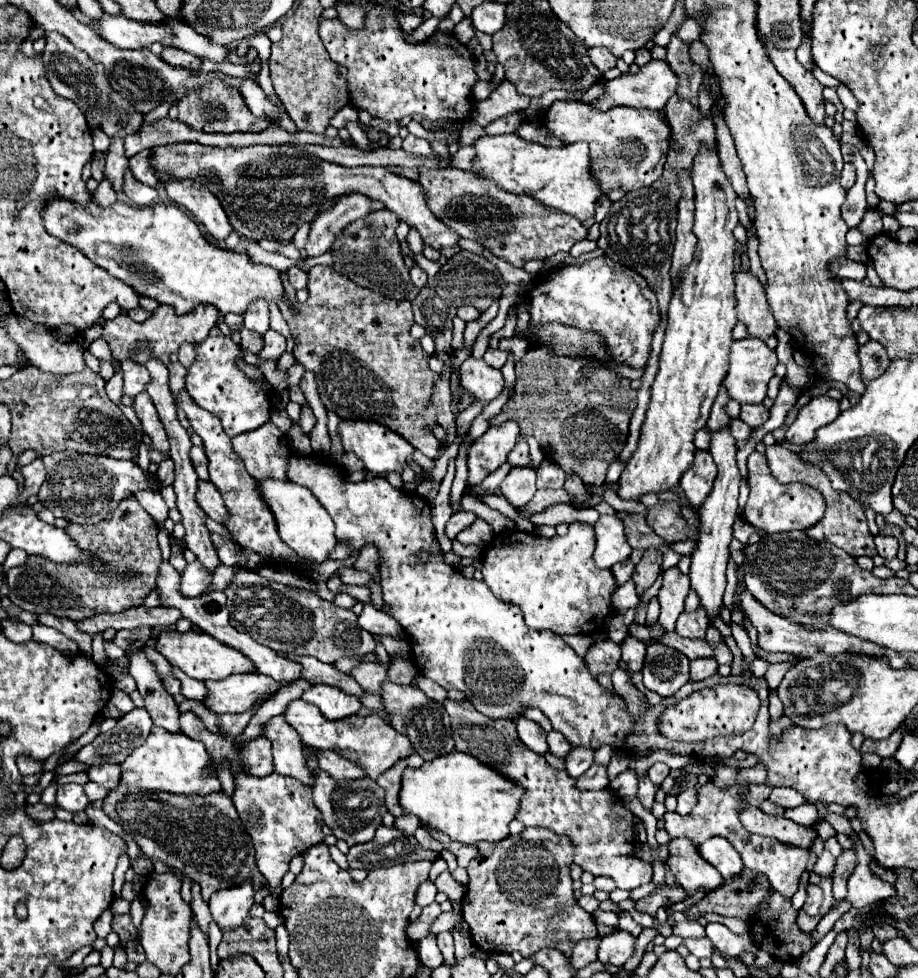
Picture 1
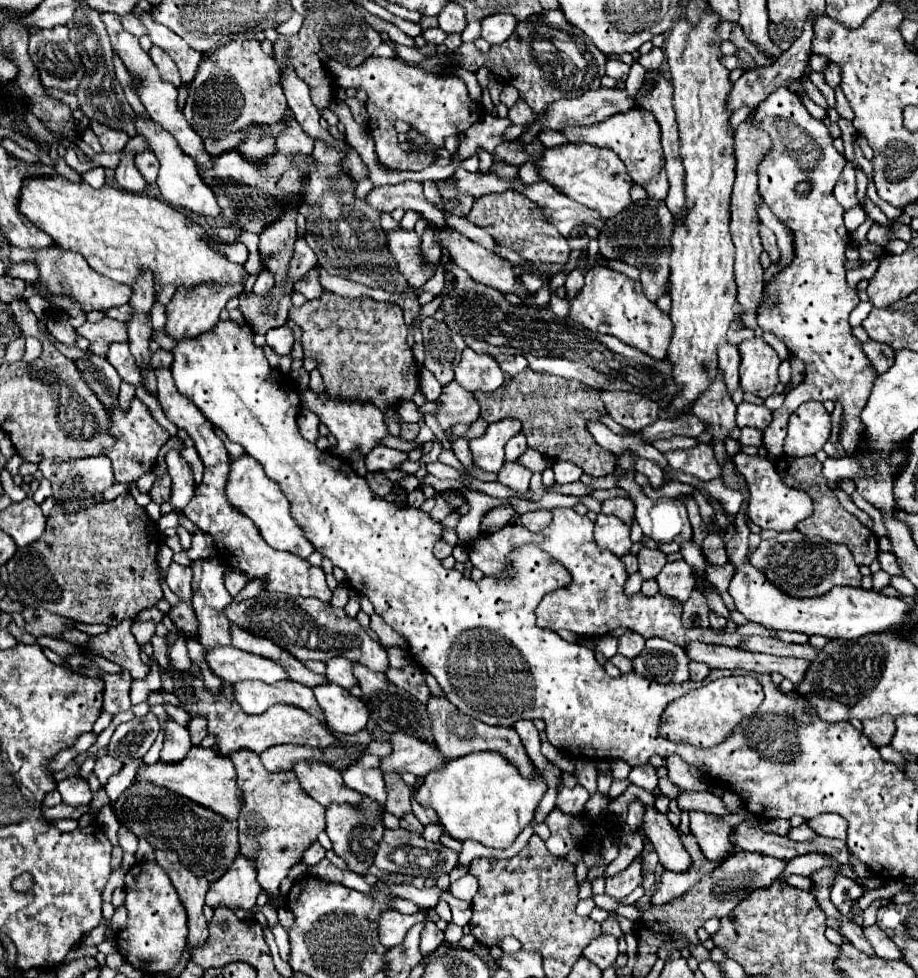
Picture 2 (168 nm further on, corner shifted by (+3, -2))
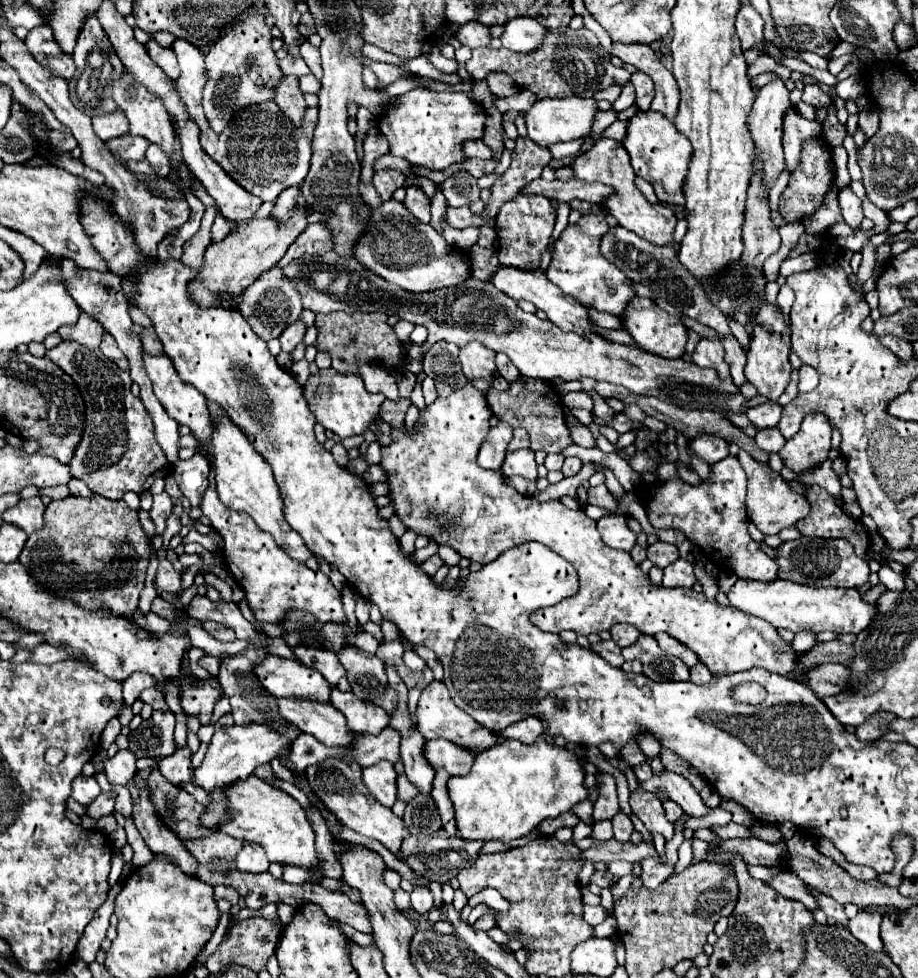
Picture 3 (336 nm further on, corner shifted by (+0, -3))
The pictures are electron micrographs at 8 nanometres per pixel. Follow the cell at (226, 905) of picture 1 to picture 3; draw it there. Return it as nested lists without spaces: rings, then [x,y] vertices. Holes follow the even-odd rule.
[[[244,843],[244,849],[236,857],[236,867],[240,873],[264,873],[270,867],[262,845],[258,843]]]

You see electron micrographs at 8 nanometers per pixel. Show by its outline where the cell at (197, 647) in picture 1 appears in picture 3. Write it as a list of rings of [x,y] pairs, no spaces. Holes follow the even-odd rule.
[[[266,655],[264,663],[256,667],[256,677],[274,697],[308,697],[320,703],[328,703],[332,689],[318,671],[304,667],[304,663],[276,655]]]

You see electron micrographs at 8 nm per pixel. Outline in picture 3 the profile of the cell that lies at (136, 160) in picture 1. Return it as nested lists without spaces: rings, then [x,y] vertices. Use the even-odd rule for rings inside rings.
[[[150,145],[146,151],[146,161],[150,163],[150,167],[158,173],[158,177],[168,177],[170,173],[170,165],[168,165],[168,157],[160,151],[160,147]]]

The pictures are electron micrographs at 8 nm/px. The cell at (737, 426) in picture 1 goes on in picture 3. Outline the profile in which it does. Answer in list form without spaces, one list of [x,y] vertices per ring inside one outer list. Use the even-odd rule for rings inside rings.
[[[772,427],[772,429],[760,429],[758,433],[756,433],[756,437],[754,437],[754,441],[756,441],[756,445],[760,447],[760,449],[764,449],[764,451],[768,451],[768,453],[778,453],[782,447],[784,447],[784,437],[780,435],[780,431],[776,429],[776,427]]]

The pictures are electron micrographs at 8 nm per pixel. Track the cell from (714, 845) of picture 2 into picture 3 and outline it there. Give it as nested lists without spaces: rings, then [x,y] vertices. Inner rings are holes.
[[[664,771],[662,775],[658,777],[652,777],[646,781],[638,781],[638,785],[644,789],[644,791],[656,791],[656,789],[664,789],[668,793],[668,797],[672,801],[676,801],[686,815],[694,817],[694,819],[702,819],[706,817],[712,809],[704,805],[702,797],[698,795],[698,791],[680,775],[676,773],[668,773]]]

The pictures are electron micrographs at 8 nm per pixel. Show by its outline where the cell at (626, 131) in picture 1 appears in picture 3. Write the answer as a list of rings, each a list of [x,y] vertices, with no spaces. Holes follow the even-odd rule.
[[[638,111],[634,117],[628,119],[622,147],[628,151],[636,175],[654,185],[654,191],[662,203],[666,205],[684,203],[684,195],[680,187],[688,171],[688,161],[690,161],[688,155],[692,155],[692,145],[682,133],[678,133],[674,123],[670,123],[662,113]]]

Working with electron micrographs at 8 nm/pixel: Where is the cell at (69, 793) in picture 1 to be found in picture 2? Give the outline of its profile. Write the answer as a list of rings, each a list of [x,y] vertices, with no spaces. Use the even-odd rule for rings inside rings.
[[[75,776],[65,778],[63,782],[59,782],[57,790],[63,796],[63,802],[69,804],[69,806],[83,806],[83,804],[89,804],[91,798],[93,798],[87,780],[75,778]]]

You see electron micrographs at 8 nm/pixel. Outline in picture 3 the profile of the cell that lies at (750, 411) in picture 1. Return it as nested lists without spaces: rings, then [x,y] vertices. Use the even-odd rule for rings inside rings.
[[[764,403],[764,405],[756,405],[756,407],[750,407],[746,411],[750,423],[756,427],[756,429],[766,429],[766,427],[776,427],[778,421],[780,421],[780,413],[782,413],[782,407],[778,403]]]

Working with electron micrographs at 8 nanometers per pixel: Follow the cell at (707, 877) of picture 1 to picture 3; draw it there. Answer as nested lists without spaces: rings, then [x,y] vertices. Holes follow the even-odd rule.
[[[638,789],[630,795],[630,807],[650,833],[658,833],[666,841],[670,841],[670,837],[674,835],[674,825],[666,819],[662,801],[654,793]]]

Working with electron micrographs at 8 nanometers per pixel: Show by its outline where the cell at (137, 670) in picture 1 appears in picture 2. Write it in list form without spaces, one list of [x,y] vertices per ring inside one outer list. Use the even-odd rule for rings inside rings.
[[[169,720],[167,732],[165,732],[165,744],[163,744],[159,760],[165,764],[179,764],[187,756],[191,746],[193,744],[191,744],[187,728]]]

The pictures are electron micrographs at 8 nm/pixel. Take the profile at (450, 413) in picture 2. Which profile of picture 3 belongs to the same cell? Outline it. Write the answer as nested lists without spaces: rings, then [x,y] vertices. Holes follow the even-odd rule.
[[[466,383],[462,389],[454,391],[454,393],[448,395],[448,397],[438,397],[438,399],[436,399],[432,405],[428,405],[426,409],[428,409],[428,417],[426,417],[426,423],[418,429],[418,433],[406,435],[406,433],[400,433],[400,431],[392,431],[392,445],[382,447],[382,461],[380,461],[380,463],[382,463],[382,467],[384,467],[384,469],[388,471],[388,475],[390,475],[390,477],[388,477],[390,487],[392,487],[390,499],[392,499],[392,503],[394,503],[394,507],[396,507],[396,513],[400,515],[400,519],[404,521],[404,525],[406,525],[408,529],[414,529],[416,533],[424,533],[424,535],[428,535],[430,539],[434,539],[438,545],[448,545],[448,547],[456,549],[462,557],[468,557],[470,561],[478,561],[478,563],[482,563],[482,565],[494,561],[502,551],[506,551],[508,547],[520,545],[522,541],[528,541],[528,539],[546,541],[546,545],[552,547],[552,551],[556,551],[558,555],[562,555],[566,561],[570,561],[570,563],[574,565],[574,569],[578,571],[578,577],[580,577],[580,589],[578,589],[576,595],[562,599],[562,601],[560,601],[558,605],[554,605],[554,607],[544,607],[544,609],[534,611],[534,613],[532,613],[532,623],[534,623],[538,629],[548,631],[548,633],[560,633],[560,631],[564,631],[564,629],[570,629],[570,631],[574,631],[576,635],[589,636],[590,633],[608,631],[608,629],[610,629],[612,625],[616,625],[616,623],[630,623],[630,625],[634,625],[634,627],[636,627],[640,633],[644,633],[644,635],[654,635],[654,633],[660,633],[660,631],[672,635],[674,639],[678,639],[680,643],[684,643],[686,647],[690,647],[690,649],[698,655],[698,659],[700,659],[714,675],[720,675],[720,673],[736,673],[736,671],[744,671],[744,669],[752,669],[752,667],[764,667],[764,669],[768,669],[768,671],[772,671],[772,673],[778,673],[778,675],[784,675],[784,677],[786,677],[790,671],[796,669],[796,655],[794,655],[792,647],[790,647],[788,643],[784,643],[784,641],[778,637],[776,629],[774,629],[768,621],[758,619],[758,617],[754,617],[754,615],[746,615],[746,613],[738,611],[736,607],[722,607],[722,605],[718,605],[718,603],[710,603],[710,601],[704,597],[704,593],[686,591],[686,589],[666,589],[666,587],[662,587],[662,585],[654,585],[654,583],[648,579],[648,575],[642,573],[640,567],[632,561],[630,553],[618,551],[618,549],[610,549],[610,547],[606,547],[606,545],[602,543],[600,533],[598,533],[598,529],[596,529],[596,521],[592,521],[590,517],[586,517],[586,513],[584,513],[582,509],[570,511],[570,509],[566,509],[560,501],[538,503],[534,497],[524,497],[524,495],[520,495],[516,489],[508,487],[508,485],[502,481],[502,473],[482,469],[482,467],[476,463],[476,447],[478,447],[480,441],[484,441],[484,437],[488,435],[488,429],[490,429],[488,421],[490,421],[490,417],[492,417],[492,411],[490,411],[490,407],[488,407],[488,403],[486,403],[484,393],[478,391],[472,383]]]

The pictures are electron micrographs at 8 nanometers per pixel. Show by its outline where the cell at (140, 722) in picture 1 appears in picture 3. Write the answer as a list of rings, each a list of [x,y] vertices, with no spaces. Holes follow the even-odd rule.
[[[154,711],[142,727],[130,731],[128,751],[136,757],[166,757],[174,753],[174,713],[172,711]]]

